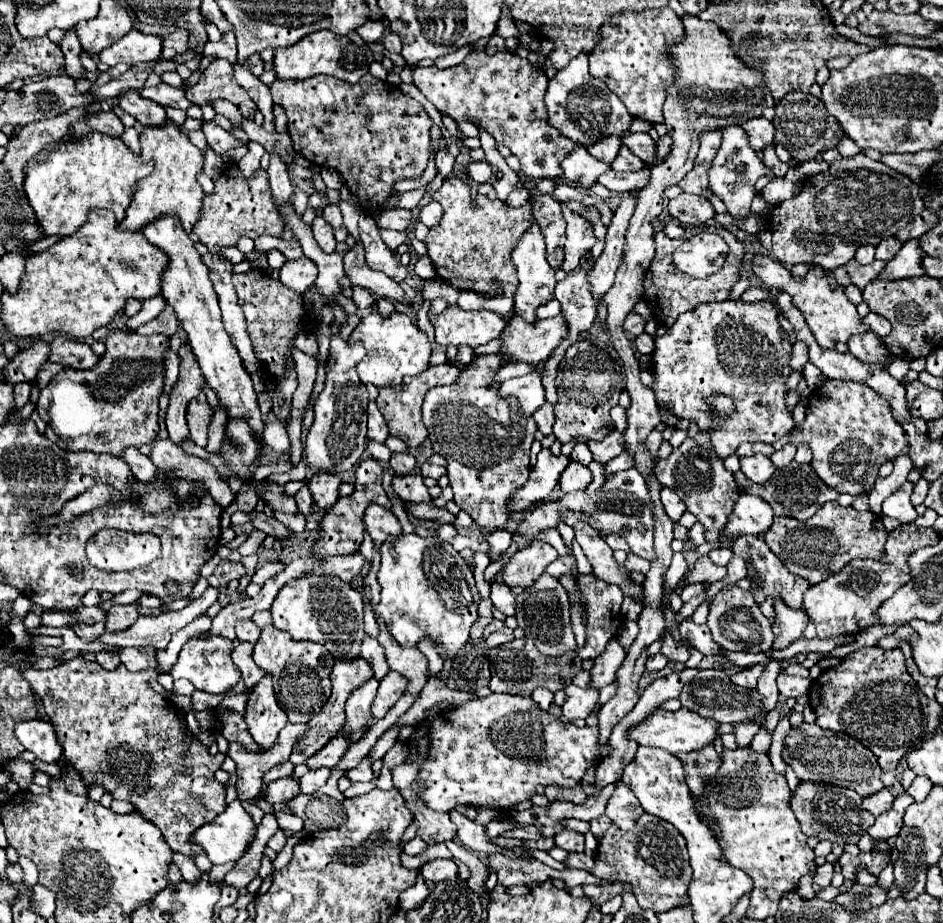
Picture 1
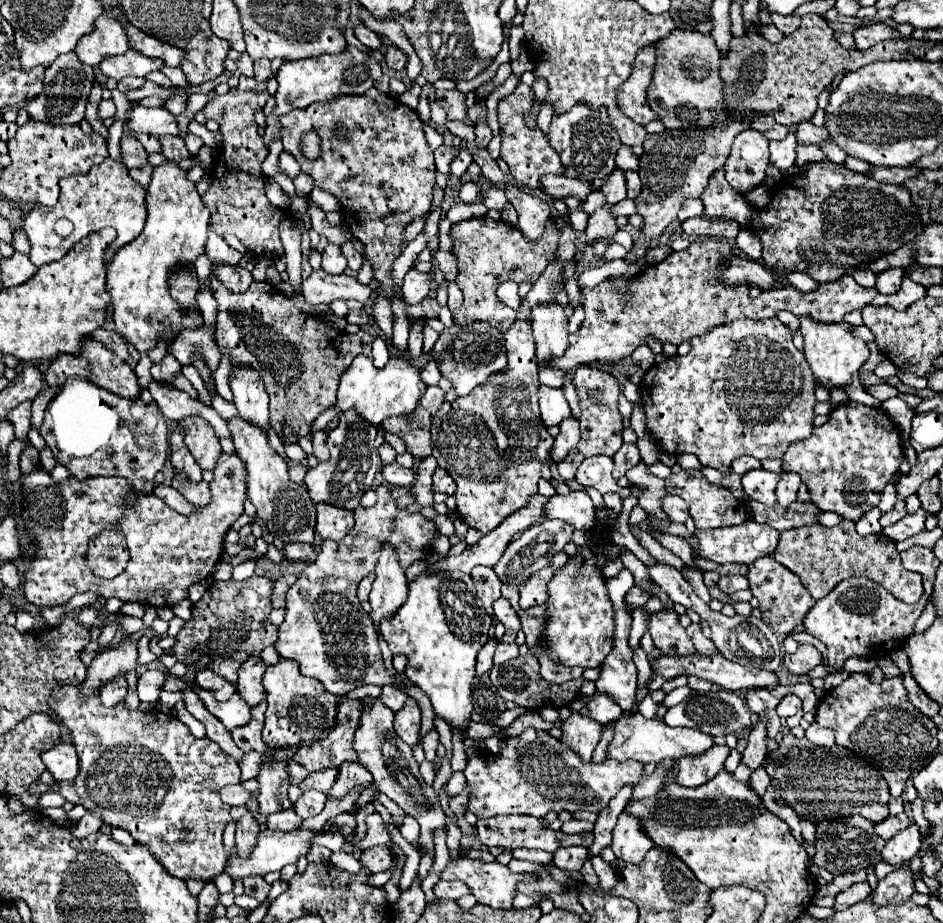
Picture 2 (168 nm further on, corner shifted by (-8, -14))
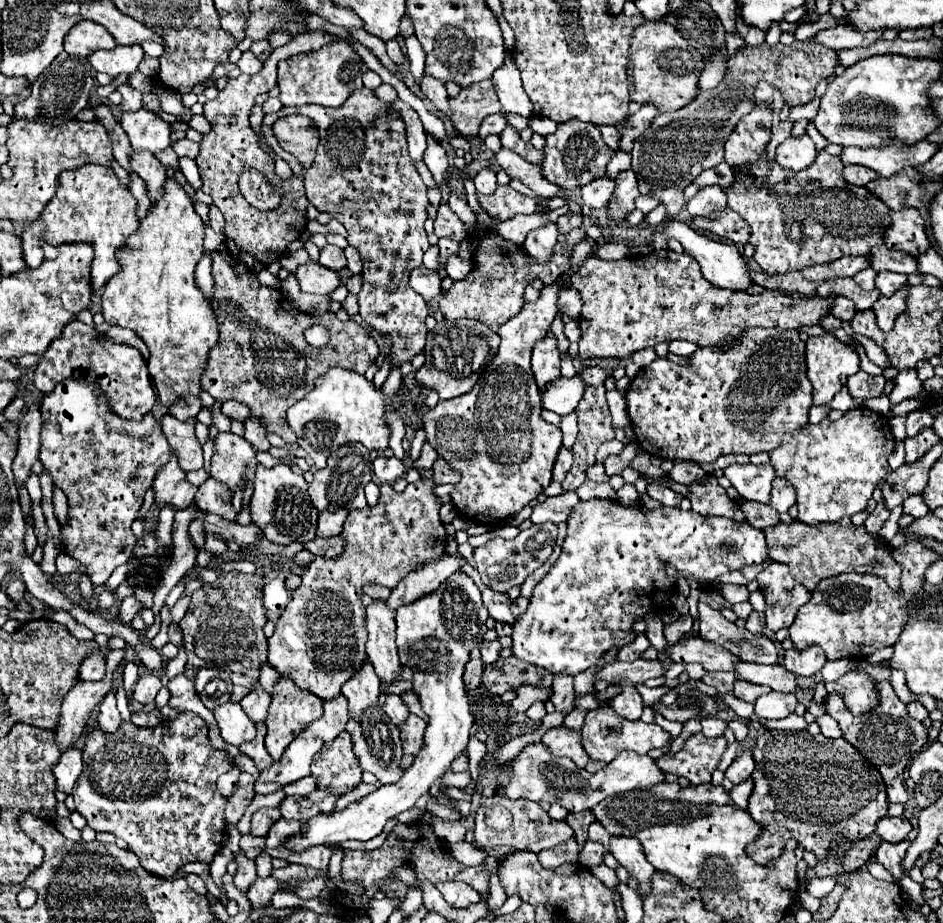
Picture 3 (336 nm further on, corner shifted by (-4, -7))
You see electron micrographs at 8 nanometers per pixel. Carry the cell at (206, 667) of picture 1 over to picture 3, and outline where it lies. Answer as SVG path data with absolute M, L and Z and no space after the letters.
M229 701L227 705L213 709L213 715L219 723L221 737L225 739L225 743L239 747L239 745L255 739L255 725L251 725L251 721L247 721L247 715L243 713L239 703L235 705Z

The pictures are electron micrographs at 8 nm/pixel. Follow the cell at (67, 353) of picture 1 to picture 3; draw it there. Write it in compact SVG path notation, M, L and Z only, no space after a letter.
M78 320L69 321L63 327L61 337L49 345L35 367L33 385L41 393L51 393L53 387L65 379L79 379L99 385L109 399L111 413L121 419L141 421L157 401L151 385L151 375L147 371L147 361L141 357L141 353L129 345L111 343L106 334Z

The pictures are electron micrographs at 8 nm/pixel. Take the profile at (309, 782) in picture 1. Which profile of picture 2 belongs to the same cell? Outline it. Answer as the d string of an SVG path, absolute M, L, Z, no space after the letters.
M307 790L307 792L303 792L303 796L293 804L295 806L295 812L303 818L303 820L307 820L307 818L311 818L311 816L317 816L321 810L323 810L323 806L325 806L325 794L323 792L319 792L319 790Z

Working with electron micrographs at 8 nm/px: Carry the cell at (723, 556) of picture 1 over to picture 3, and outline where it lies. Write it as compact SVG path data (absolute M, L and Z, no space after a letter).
M721 585L721 597L729 603L743 603L747 601L749 591L743 585Z

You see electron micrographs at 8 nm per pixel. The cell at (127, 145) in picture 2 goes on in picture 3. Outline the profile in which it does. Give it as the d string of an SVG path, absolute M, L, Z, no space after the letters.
M133 153L131 165L135 173L145 181L147 197L151 199L151 203L157 203L163 197L163 185L167 179L165 167L155 157L151 157L151 153L143 153L143 157L135 157Z

